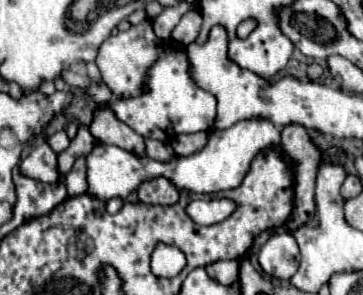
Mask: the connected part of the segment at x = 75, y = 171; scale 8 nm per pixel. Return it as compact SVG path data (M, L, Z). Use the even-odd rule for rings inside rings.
M78 158L72 166L72 170L64 176L64 184L68 190L68 196L86 194L86 158Z

